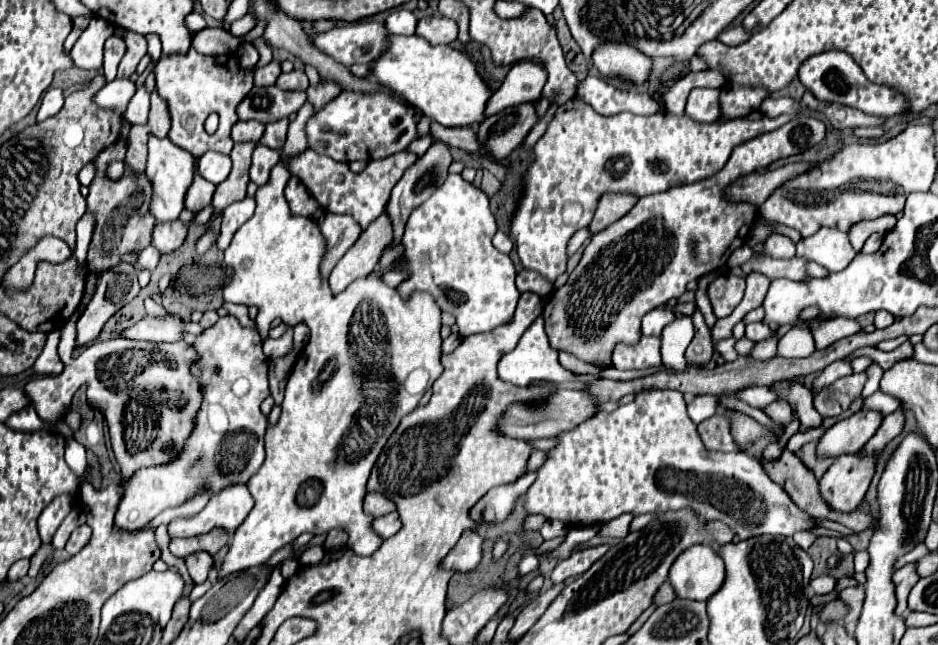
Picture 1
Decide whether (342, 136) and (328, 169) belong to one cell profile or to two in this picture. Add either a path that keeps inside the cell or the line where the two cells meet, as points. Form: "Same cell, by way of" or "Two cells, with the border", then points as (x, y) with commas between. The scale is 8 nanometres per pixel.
Two cells, with the border (308, 147), (312, 148), (315, 152), (317, 152), (317, 154), (328, 156), (329, 158), (336, 160), (337, 162), (349, 163)

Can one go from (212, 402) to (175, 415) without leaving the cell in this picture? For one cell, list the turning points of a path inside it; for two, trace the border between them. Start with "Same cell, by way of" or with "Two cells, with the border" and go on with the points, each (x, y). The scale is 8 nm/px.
Two cells, with the border (176, 455), (183, 449), (185, 440), (193, 429), (194, 417), (202, 400), (201, 385), (196, 377), (190, 373), (190, 369)

